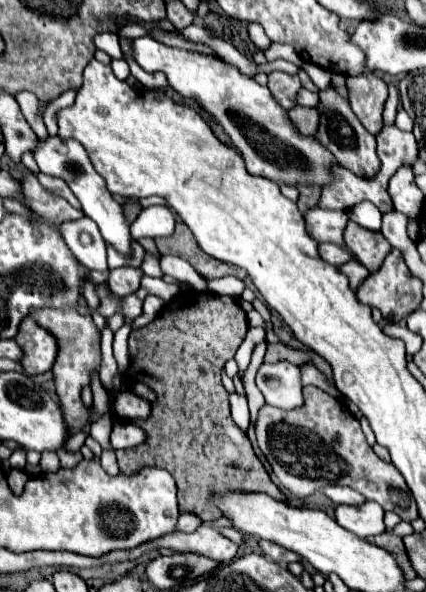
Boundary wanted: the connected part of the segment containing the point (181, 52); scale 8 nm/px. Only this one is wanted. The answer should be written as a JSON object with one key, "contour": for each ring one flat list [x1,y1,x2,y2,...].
{"contour":[[145,35,133,41,133,51,137,63,145,71,163,71,169,79,169,85,179,91,183,97,195,99,207,113,211,113,227,131,227,135,233,141,233,147,243,155,247,171,251,175,261,175,267,177,279,185,319,185,325,187,333,179,333,153,329,155,329,149,321,145,313,135,303,135,297,133,297,127,293,121,289,121,289,111,281,109,281,103,273,97,271,89,267,85,257,83,253,77,243,75,235,65,227,63,221,57,209,57,207,53,189,53,187,49,173,49,169,45,161,45,161,41,153,41,153,37]]}

